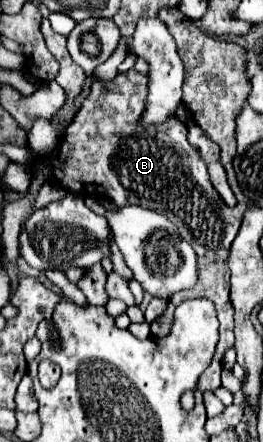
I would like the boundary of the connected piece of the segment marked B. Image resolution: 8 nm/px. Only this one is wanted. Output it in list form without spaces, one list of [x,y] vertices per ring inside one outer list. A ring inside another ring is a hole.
[[[135,69],[119,73],[113,81],[97,81],[91,77],[91,93],[83,101],[81,111],[73,117],[57,149],[49,157],[33,157],[31,169],[41,167],[49,179],[71,193],[105,193],[115,205],[135,203],[145,209],[163,213],[181,231],[183,239],[195,249],[199,261],[199,281],[187,293],[175,293],[167,311],[151,323],[151,335],[163,337],[173,323],[173,311],[179,303],[193,297],[207,297],[217,307],[221,323],[215,357],[199,379],[199,389],[215,391],[221,387],[221,359],[233,347],[233,305],[229,301],[229,267],[227,257],[237,237],[245,205],[229,207],[215,191],[207,165],[197,147],[187,141],[187,127],[175,115],[159,125],[141,125],[147,101],[147,75]]]

